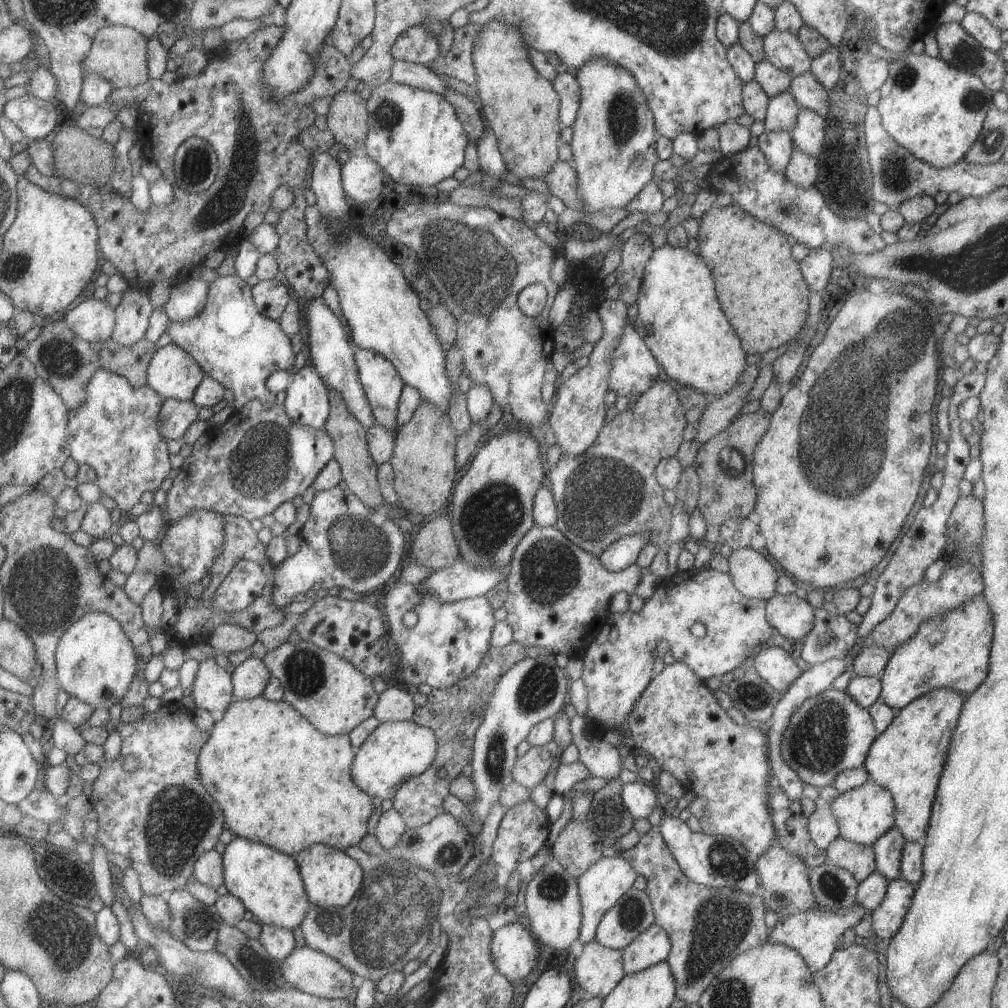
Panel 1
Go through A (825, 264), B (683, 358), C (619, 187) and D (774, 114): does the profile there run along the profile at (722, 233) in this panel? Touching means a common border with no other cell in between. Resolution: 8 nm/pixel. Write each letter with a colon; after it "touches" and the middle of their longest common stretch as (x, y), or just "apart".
A: touches (801, 276)
B: touches (719, 303)
C: apart
D: apart

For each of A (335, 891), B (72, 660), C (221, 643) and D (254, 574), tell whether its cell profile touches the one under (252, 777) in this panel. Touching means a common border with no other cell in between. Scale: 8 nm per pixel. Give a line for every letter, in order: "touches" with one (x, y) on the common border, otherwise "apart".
A: touches (320, 843)
B: apart
C: apart
D: apart

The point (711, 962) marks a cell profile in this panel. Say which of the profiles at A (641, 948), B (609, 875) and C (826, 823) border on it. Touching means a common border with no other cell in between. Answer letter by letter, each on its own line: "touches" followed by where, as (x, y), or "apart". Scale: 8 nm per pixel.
A: touches (668, 939)
B: touches (628, 864)
C: apart

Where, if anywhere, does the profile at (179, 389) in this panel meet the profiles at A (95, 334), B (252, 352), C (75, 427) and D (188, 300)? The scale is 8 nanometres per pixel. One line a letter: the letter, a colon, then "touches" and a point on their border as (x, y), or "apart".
A: apart
B: touches (192, 356)
C: touches (156, 391)
D: apart

